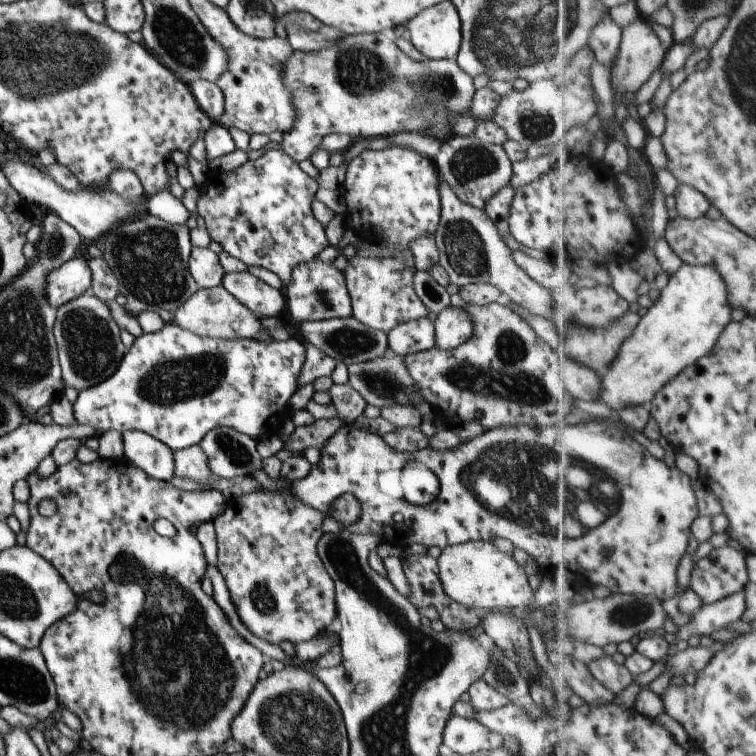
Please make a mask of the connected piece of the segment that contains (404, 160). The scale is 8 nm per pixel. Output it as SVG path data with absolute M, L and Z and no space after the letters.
M389 146L384 150L363 151L348 166L346 188L348 192L344 198L350 206L350 214L354 216L360 227L373 230L377 236L380 236L382 242L409 249L409 244L414 239L422 235L434 235L439 226L441 214L439 171L435 166L435 159L422 156L416 150Z

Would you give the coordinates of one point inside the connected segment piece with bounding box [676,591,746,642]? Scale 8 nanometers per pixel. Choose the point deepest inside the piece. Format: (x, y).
(723, 614)

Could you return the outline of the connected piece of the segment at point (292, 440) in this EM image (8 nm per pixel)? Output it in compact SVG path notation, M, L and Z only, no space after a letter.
M337 417L331 420L315 420L312 425L296 427L295 432L284 441L284 448L300 454L304 454L307 448L321 450L345 424L346 422Z

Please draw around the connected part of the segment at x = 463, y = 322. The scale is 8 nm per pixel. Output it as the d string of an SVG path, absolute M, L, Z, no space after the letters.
M449 306L435 321L435 347L450 351L467 342L474 333L473 318L466 310Z

